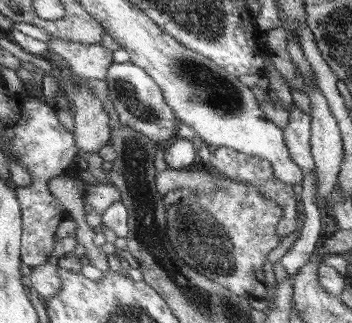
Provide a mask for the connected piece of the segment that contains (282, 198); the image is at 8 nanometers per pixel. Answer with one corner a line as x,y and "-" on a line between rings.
228,146
216,147
212,151
213,154
208,164
212,170
236,181
253,183
255,187
259,187
259,191
265,197
273,199
273,201
283,207
284,218
278,225
277,234
289,236
291,232
295,232
297,226
301,226
305,217
302,213
301,198
297,196
295,186
287,184
277,177
272,162
269,162
267,159
245,154
238,150
233,150
233,148

